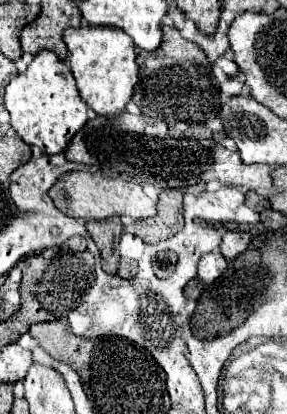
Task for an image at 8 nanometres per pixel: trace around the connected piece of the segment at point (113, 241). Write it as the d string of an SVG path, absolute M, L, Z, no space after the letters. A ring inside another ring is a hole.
M114 216L110 220L92 220L88 222L88 232L94 238L96 246L102 252L102 268L108 274L116 274L118 270L118 262L120 262L120 250L118 250L118 242L122 236L122 224L120 218Z

